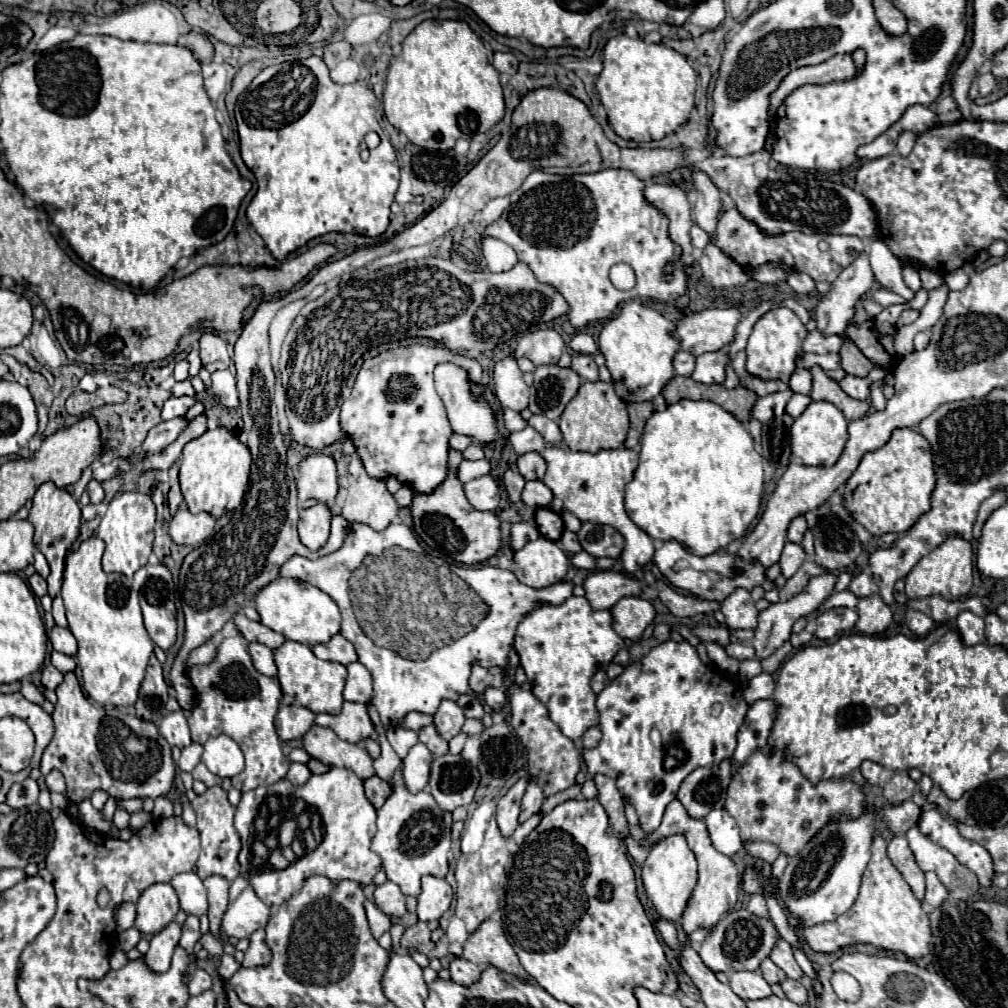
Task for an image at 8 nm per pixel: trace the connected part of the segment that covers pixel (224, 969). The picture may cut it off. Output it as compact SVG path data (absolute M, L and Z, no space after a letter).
M223 954L223 958L221 958L221 966L219 966L219 976L221 976L221 980L223 980L225 990L229 988L229 978L239 970L239 966L241 966L241 964L239 964L233 956Z

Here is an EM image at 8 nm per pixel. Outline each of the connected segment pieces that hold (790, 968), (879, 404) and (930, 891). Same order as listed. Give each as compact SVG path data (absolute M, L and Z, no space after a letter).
M777 938L777 944L775 944L775 948L771 950L769 958L771 958L771 960L789 976L789 978L799 980L799 978L803 976L803 970L799 968L799 964L797 964L795 958L793 958L791 946L789 946L783 938Z
M877 382L877 384L873 384L871 386L871 404L873 404L873 408L879 412L879 410L883 410L883 406L885 406L885 396L883 396L883 392L881 392L881 384Z
M927 872L925 878L927 878L925 904L927 904L927 906L933 906L933 908L939 908L939 906L949 898L949 890L937 880L937 874L935 874L935 872Z

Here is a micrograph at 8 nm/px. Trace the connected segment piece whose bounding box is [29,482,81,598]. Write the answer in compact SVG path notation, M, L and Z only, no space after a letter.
M45 482L37 488L33 496L33 506L29 510L29 522L35 526L35 546L45 554L51 566L51 574L47 578L49 584L49 596L57 598L61 590L61 576L65 566L65 556L73 544L73 540L79 536L81 526L81 508L77 500L63 488L57 488L53 482Z

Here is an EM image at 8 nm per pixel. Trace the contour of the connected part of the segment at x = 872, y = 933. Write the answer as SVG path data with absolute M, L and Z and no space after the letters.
M875 836L873 840L873 856L871 862L863 874L861 890L855 900L855 904L837 920L815 924L815 926L803 926L803 938L805 942L815 950L823 954L837 952L839 948L853 946L853 944L871 944L883 950L891 952L903 952L907 958L921 958L931 951L931 930L929 916L921 908L921 902L911 892L909 884L903 880L899 870L891 864L887 858L887 840L883 836Z

